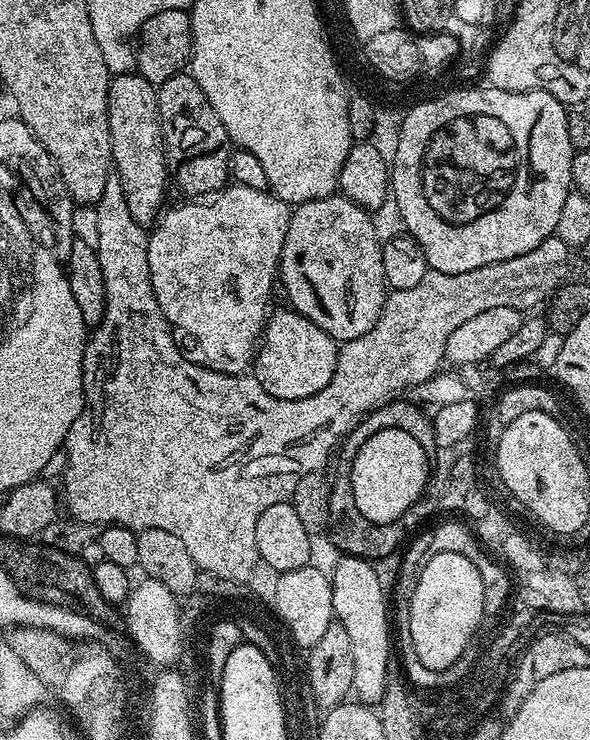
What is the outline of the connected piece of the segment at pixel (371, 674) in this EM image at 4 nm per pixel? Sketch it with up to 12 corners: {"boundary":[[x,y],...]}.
{"boundary":[[341,555],[332,610],[350,637],[354,696],[386,690],[390,600],[373,565]]}

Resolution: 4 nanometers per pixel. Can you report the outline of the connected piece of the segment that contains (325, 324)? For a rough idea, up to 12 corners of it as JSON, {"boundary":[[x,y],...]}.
{"boundary":[[343,194],[292,208],[287,303],[362,338],[390,287],[382,240]]}

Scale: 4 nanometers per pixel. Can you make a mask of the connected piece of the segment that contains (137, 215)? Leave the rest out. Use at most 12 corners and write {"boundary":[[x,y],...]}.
{"boundary":[[132,70],[108,85],[114,172],[134,222],[166,204],[157,85]]}

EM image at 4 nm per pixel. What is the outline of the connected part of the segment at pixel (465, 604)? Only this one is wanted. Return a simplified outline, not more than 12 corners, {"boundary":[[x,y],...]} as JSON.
{"boundary":[[470,558],[423,561],[410,637],[423,666],[444,672],[485,619]]}

